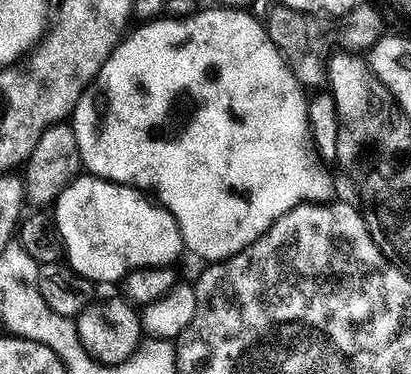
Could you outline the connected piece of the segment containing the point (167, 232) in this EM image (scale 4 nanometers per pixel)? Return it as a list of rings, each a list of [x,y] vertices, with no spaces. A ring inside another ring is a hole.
[[[86,172],[80,173],[55,199],[53,221],[63,241],[66,265],[96,284],[118,283],[135,270],[148,270],[151,266],[171,266],[185,250],[177,220],[165,207],[133,186],[122,186],[120,182],[110,182]]]

